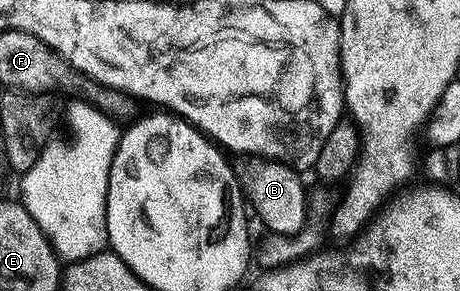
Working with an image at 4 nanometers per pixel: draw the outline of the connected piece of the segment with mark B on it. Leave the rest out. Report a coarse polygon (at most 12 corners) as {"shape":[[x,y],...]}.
{"shape":[[252,156],[234,169],[265,231],[296,234],[310,210],[301,175]]}

